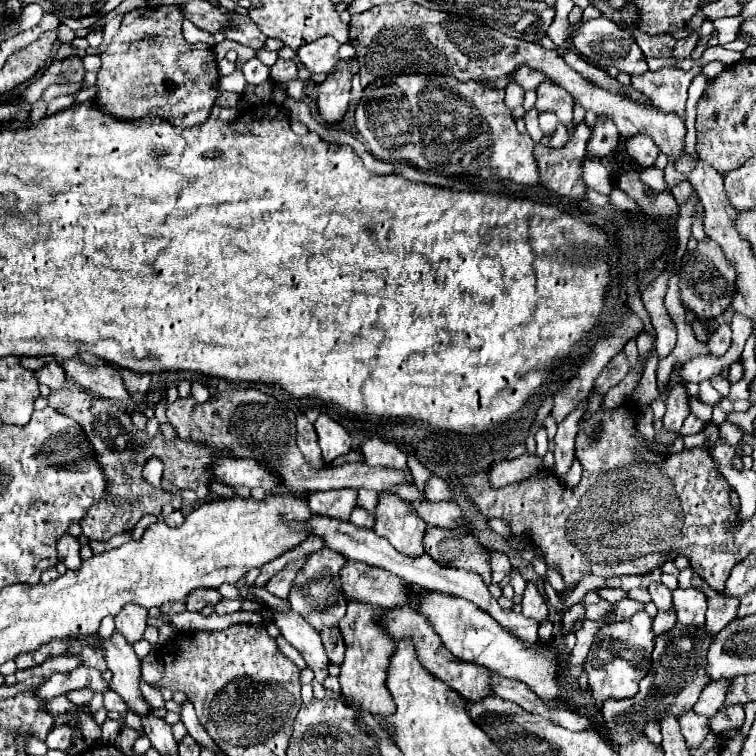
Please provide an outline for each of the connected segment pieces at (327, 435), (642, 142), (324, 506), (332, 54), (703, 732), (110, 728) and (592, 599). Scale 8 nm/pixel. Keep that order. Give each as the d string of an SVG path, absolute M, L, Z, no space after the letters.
M321 414L315 422L315 430L317 430L317 436L319 436L323 460L327 464L331 460L335 460L337 456L347 454L351 450L351 436L347 434L347 430L341 424L331 420L329 416Z
M633 136L627 140L627 152L635 164L643 164L645 168L653 166L659 148L649 136Z
M327 490L327 492L311 492L307 496L307 504L313 514L331 516L337 520L349 520L351 510L355 508L357 490Z
M323 36L319 40L313 40L311 44L303 44L303 48L297 50L299 60L305 64L307 70L319 74L319 72L331 72L333 66L339 60L339 42L331 36Z
M687 712L679 718L681 732L687 740L687 748L695 748L695 744L701 744L709 734L709 718L697 716L695 712Z
M105 720L105 724L103 724L103 742L105 744L113 744L115 742L115 738L117 738L117 734L119 734L119 722L115 722L115 720Z
M587 592L585 598L583 598L583 604L585 604L585 618L589 620L599 620L599 622L609 622L611 616L615 614L613 610L613 604L603 600L601 596L597 596L597 592Z

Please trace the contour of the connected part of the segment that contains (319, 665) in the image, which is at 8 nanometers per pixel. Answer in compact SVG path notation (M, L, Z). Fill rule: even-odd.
M295 612L275 614L275 624L279 626L281 636L303 654L307 666L315 672L315 680L323 682L329 676L329 672L327 672L329 660L327 660L327 654L325 654L325 648L323 648L319 632L315 632Z

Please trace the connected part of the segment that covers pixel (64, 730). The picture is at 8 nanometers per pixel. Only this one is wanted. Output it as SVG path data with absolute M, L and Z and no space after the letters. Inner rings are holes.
M59 724L51 730L51 734L47 736L45 744L49 750L69 750L73 746L73 738L81 734L81 730L77 726L69 726L69 724Z

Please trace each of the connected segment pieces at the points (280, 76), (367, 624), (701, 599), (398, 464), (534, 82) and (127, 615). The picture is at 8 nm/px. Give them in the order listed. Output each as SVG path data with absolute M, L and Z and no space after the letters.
M277 60L273 66L271 66L271 78L279 80L281 84L287 84L291 80L297 78L297 66L293 60Z
M349 602L347 604L347 614L339 622L339 630L341 630L345 646L347 646L345 662L341 664L341 674L339 674L343 696L345 696L345 702L351 704L351 708L355 708L359 728L363 728L365 732L369 732L369 736L375 742L379 742L379 736L363 722L361 710L371 712L371 716L377 722L385 720L395 710L395 702L391 700L391 694L387 692L387 684L385 684L385 680L387 680L387 668L389 668L391 656L395 652L395 642L391 640L389 634L385 634L375 624L375 620L377 620L379 614L381 614L381 608L373 608L373 606L361 604L361 602Z
M677 588L672 592L672 600L679 624L687 624L695 628L699 628L699 624L705 624L707 598L701 590Z
M369 438L369 440L363 442L361 452L363 452L363 458L365 458L367 466L385 466L385 468L403 470L403 472L409 474L407 454L401 452L393 444L387 444L379 438Z
M527 66L519 68L519 72L513 76L513 82L517 82L523 90L535 90L543 80L545 80L545 76L541 72L535 72Z
M135 604L123 606L123 610L115 616L115 628L125 636L129 644L135 644L143 638L147 626L147 610Z

